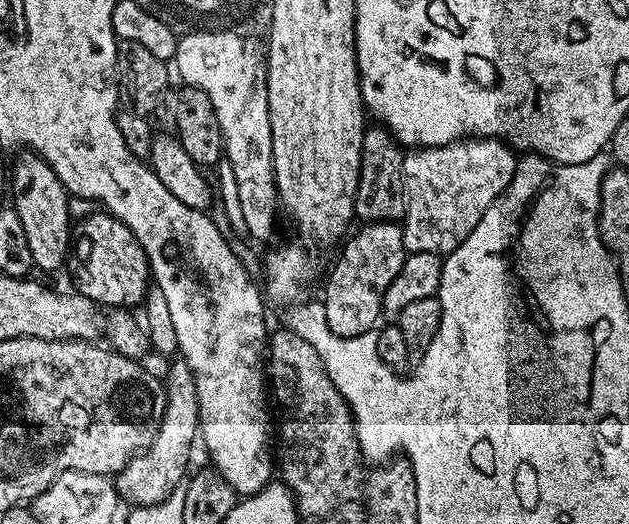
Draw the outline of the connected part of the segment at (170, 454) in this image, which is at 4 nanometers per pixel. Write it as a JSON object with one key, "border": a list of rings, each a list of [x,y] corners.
{"border":[[[190,374],[165,376],[163,381],[166,386],[167,402],[157,437],[146,451],[135,456],[114,477],[120,497],[124,501],[129,500],[130,505],[136,507],[160,504],[168,499],[174,489],[184,481],[190,469],[189,460],[193,444],[197,442],[199,407],[195,377]]]}

